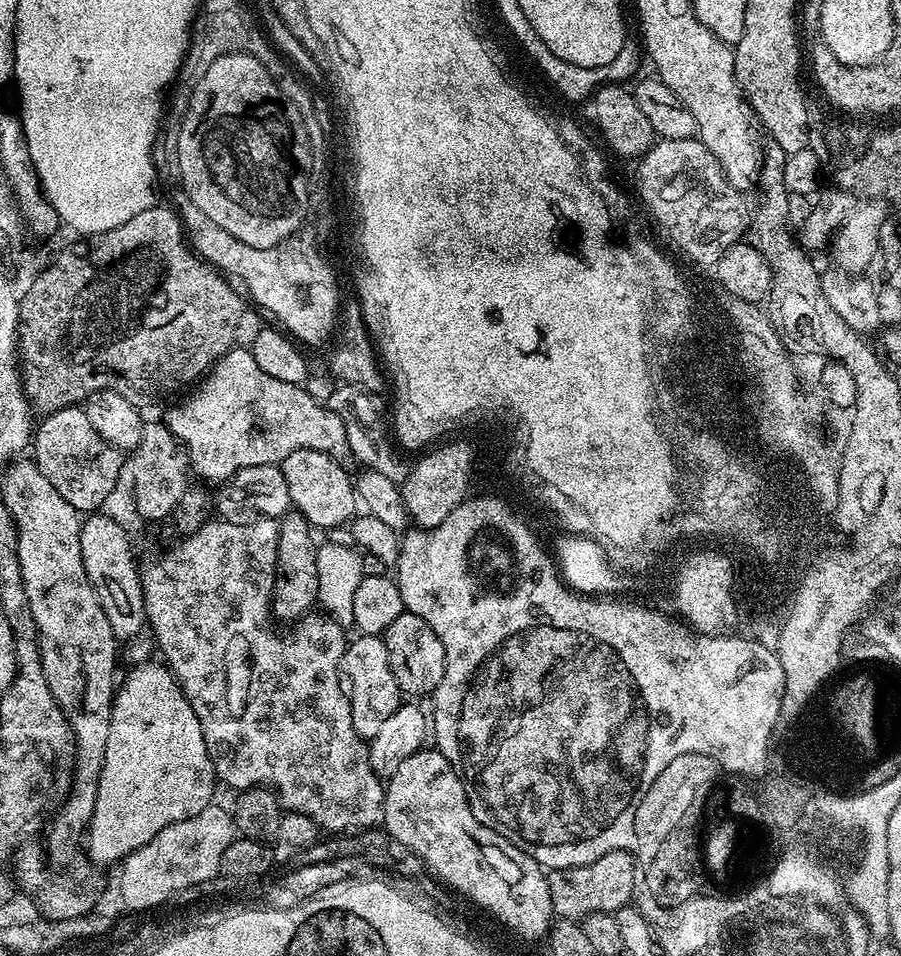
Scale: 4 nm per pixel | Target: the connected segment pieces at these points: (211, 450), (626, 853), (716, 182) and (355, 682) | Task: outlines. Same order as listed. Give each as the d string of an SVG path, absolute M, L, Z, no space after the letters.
M233 346L187 393L188 401L169 410L166 423L176 439L186 446L191 471L195 475L197 472L204 482L227 482L246 466L280 464L294 450L303 448L325 452L343 461L349 450L342 418L323 403L316 404L306 389L270 378L254 362L251 350Z
M610 850L606 854L602 854L602 858L590 862L586 866L551 869L547 873L547 877L553 913L559 919L580 922L585 917L599 912L615 914L620 909L629 907L633 903L632 895L636 892L636 882L638 886L638 870L636 874L636 860L632 855L633 853L629 850Z
M698 138L657 139L652 147L639 157L636 165L635 179L638 181L639 199L644 199L644 204L652 211L653 218L668 231L669 238L676 243L675 247L691 252L696 262L716 264L726 254L726 250L745 239L750 223L750 204L748 208L747 202L744 201L747 200L745 193L739 192L728 181L718 158L714 158L714 154L710 154L710 150Z
M361 636L355 637L356 641L349 643L344 649L344 657L340 663L343 675L346 677L346 695L352 701L352 717L354 718L354 728L358 734L365 738L370 738L378 734L378 730L398 710L402 703L402 693L398 682L394 678L394 670L390 670L390 654L386 650L383 639L378 636Z

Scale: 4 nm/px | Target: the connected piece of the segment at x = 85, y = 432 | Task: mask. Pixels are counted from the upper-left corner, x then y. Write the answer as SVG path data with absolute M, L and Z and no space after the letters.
M83 407L57 408L55 412L47 413L43 419L41 424L39 421L34 432L34 449L36 448L34 463L38 466L38 470L46 474L47 480L54 485L54 490L58 490L58 494L62 494L62 498L66 498L66 502L70 502L70 506L77 508L81 514L92 514L103 509L100 507L111 498L112 491L120 480L120 471L123 468L125 471L126 468L125 457L124 460L120 457L123 456L121 449L106 442L102 434L94 430L88 413Z

